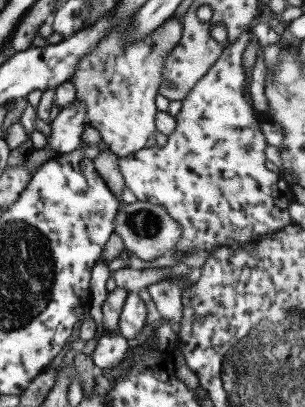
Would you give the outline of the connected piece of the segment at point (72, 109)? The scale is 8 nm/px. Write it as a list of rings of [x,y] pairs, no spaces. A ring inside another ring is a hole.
[[[80,99],[59,109],[52,117],[51,134],[46,138],[46,147],[50,147],[57,155],[78,149],[88,123],[86,117],[86,103],[82,103]]]

